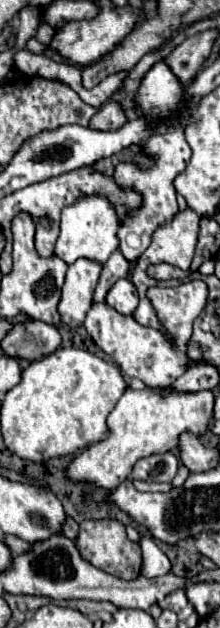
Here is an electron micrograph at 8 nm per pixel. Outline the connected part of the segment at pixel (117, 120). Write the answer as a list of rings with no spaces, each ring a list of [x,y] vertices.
[[[107,101],[99,113],[91,119],[89,127],[99,129],[99,131],[115,131],[127,123],[127,115],[123,107],[117,101]]]

